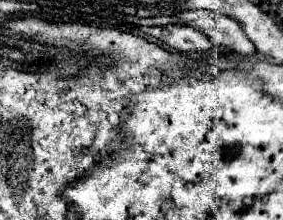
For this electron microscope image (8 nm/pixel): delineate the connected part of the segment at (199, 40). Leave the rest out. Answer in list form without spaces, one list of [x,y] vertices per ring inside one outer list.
[[[165,25],[161,27],[159,39],[181,53],[189,53],[189,51],[205,53],[211,51],[213,47],[213,43],[199,29],[189,25]]]

